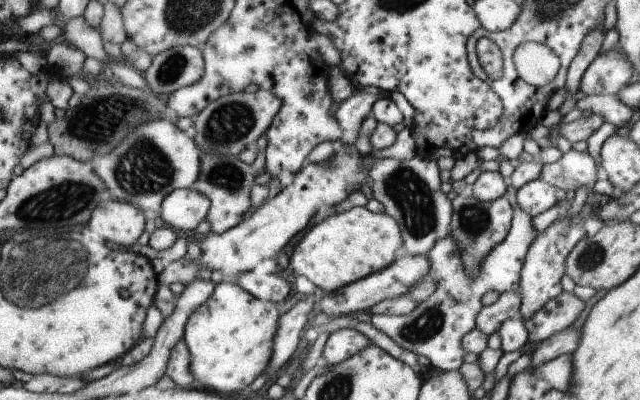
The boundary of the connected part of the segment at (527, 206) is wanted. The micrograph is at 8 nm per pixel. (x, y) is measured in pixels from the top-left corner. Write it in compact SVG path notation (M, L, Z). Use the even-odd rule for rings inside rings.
M538 178L530 181L530 183L526 183L524 187L517 190L516 201L518 207L524 213L530 213L530 217L533 218L556 205L558 199L555 193L556 187L552 187L544 179Z

